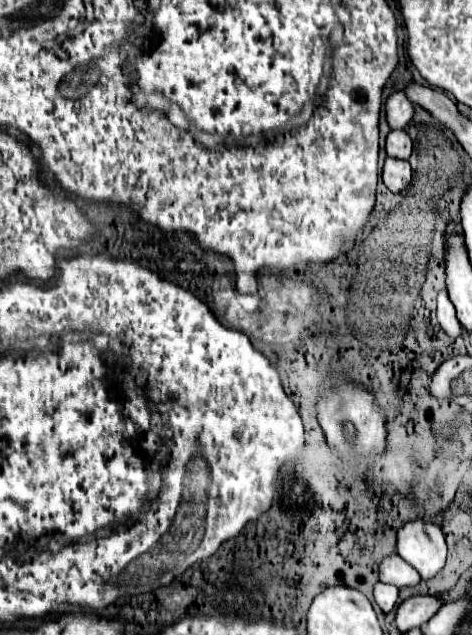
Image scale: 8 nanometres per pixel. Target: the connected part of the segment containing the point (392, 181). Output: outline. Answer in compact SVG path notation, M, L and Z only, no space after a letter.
M386 157L384 169L382 169L382 179L384 179L384 185L386 185L392 193L404 191L404 189L410 185L410 179L412 179L410 163L404 161L404 159L400 161L400 159Z

